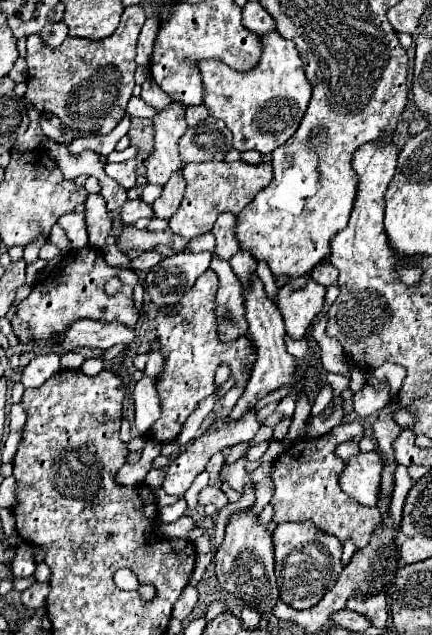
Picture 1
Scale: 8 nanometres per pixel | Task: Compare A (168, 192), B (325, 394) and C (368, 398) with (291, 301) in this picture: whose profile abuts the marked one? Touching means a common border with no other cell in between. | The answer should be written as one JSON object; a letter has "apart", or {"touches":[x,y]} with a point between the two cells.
{"A":"apart","B":"apart","C":"apart"}

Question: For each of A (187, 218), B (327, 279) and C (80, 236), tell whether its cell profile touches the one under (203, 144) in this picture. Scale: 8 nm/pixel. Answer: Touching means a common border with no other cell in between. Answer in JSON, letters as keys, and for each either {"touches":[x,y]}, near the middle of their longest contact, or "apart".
{"A":{"touches":[203,162]},"B":"apart","C":"apart"}

